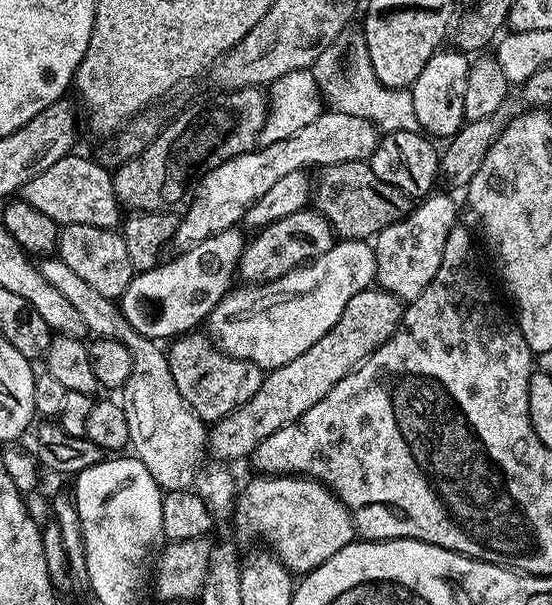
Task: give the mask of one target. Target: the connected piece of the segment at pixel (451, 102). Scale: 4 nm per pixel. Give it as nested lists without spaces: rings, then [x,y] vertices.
[[[448,51],[432,55],[424,69],[411,83],[410,93],[414,104],[414,116],[418,116],[420,130],[436,140],[447,140],[464,125],[464,93],[466,92],[470,58],[467,53]]]

